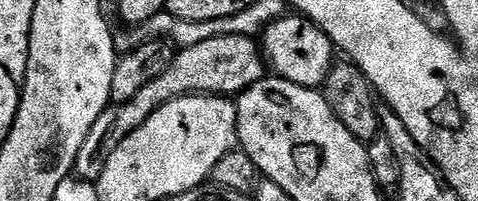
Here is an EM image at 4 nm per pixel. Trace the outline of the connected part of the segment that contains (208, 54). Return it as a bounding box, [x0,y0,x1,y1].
[74,36,268,182]

